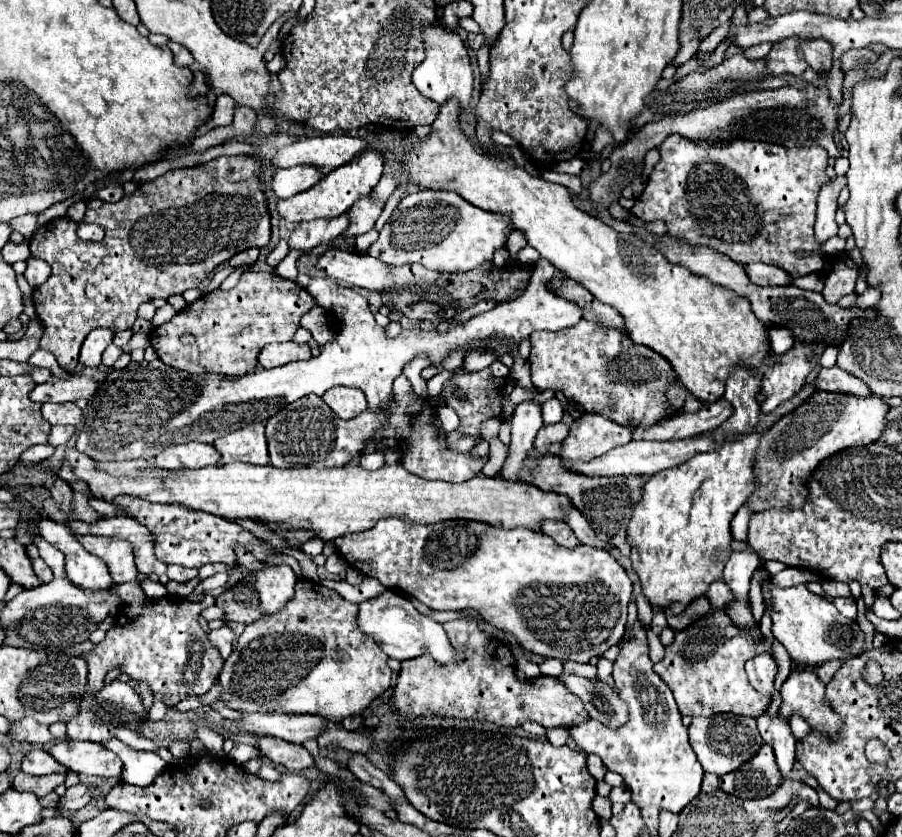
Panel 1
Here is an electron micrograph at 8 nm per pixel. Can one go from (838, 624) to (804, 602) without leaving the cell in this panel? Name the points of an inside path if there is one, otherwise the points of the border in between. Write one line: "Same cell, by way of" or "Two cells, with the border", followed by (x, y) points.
Same cell, by way of (817, 624)

